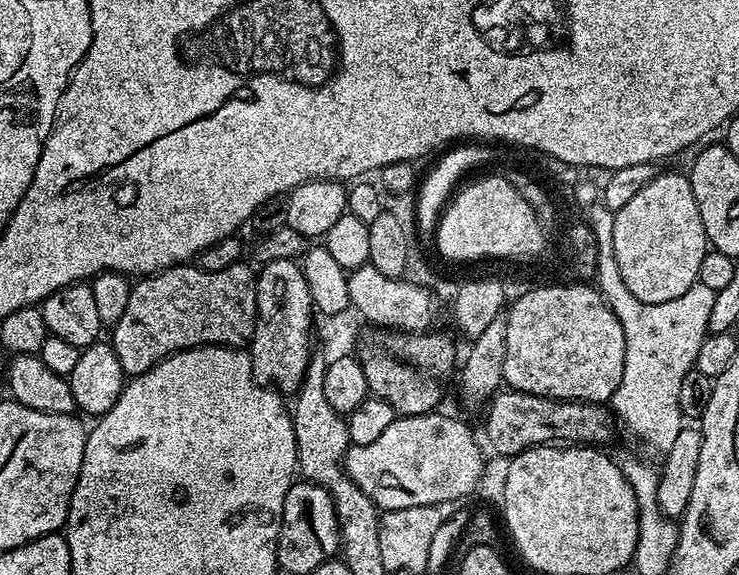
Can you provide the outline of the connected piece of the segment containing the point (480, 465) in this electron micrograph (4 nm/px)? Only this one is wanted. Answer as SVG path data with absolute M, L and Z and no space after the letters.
M442 413L397 417L375 442L365 446L349 445L344 456L345 475L382 512L409 509L410 506L446 504L448 500L470 495L477 488L484 476L484 452L473 432L462 421Z

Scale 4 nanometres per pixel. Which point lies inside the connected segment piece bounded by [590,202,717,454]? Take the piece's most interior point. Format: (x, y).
(662, 340)

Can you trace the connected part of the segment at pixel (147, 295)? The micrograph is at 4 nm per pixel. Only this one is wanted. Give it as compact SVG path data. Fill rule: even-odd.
M181 262L172 268L163 268L161 272L153 272L150 276L137 279L130 290L130 302L126 302L126 314L122 314L122 318L118 318L118 322L111 325L110 328L110 332L112 332L110 343L114 354L118 354L118 362L122 362L122 370L124 371L125 377L140 376L143 372L150 371L160 360L165 360L167 356L172 356L176 352L184 352L188 348L203 348L205 344L219 344L222 348L243 349L251 341L254 330L256 329L257 273L255 271L251 272L246 265L247 263L241 262L234 266L226 266L226 270L207 272L199 266L193 266L188 262Z

